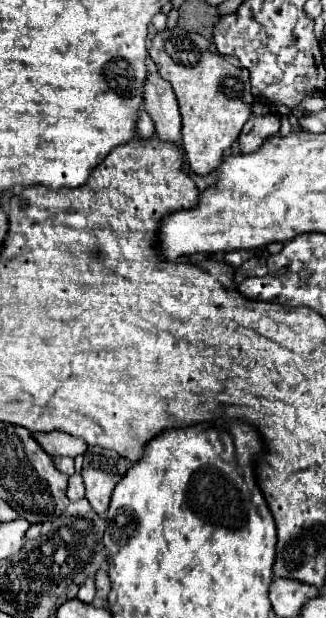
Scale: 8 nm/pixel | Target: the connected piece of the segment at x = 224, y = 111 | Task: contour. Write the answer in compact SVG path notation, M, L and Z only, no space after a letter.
M180 27L156 33L152 39L150 57L156 63L160 77L170 81L176 93L190 171L196 175L208 175L216 171L224 159L224 151L230 149L238 139L252 111L254 97L250 93L248 71L236 63L238 59L218 53L212 41Z

